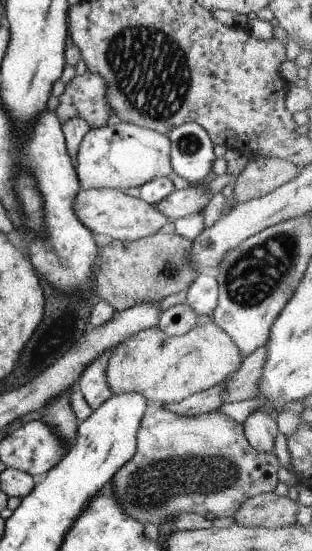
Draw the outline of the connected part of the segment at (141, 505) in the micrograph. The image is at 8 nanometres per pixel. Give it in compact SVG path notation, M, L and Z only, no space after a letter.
M148 402L136 432L136 451L111 477L110 487L119 508L129 518L141 525L153 524L159 530L170 527L169 520L179 513L212 512L215 517L232 517L244 500L273 492L278 486L275 474L279 467L272 450L255 450L244 438L242 424L219 411L188 417Z

